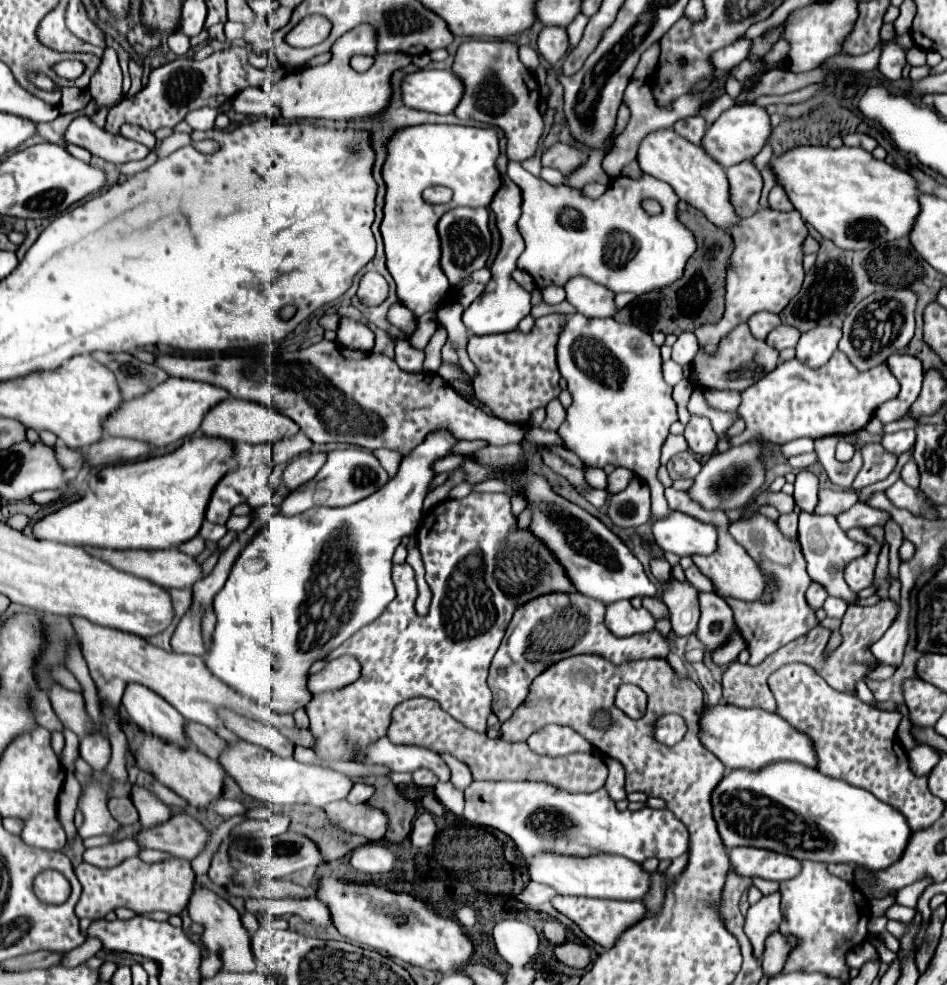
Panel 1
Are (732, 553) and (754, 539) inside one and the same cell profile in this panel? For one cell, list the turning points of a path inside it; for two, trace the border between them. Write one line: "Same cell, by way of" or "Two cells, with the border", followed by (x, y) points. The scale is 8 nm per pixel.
Two cells, with the border (729, 525), (731, 539), (734, 539), (742, 546), (767, 576), (767, 588)

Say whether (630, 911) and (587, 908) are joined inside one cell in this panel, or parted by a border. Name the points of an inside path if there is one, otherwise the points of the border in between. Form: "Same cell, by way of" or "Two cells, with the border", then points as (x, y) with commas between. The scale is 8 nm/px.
Same cell, by way of (625, 909)

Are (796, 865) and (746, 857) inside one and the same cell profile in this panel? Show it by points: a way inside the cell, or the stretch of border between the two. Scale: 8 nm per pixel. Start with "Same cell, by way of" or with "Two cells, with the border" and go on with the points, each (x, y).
Same cell, by way of (778, 863), (763, 869)

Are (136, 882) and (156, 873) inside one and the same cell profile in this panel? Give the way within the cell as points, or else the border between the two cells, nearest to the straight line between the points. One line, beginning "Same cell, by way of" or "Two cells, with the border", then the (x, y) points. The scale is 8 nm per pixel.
Same cell, by way of (146, 878)

